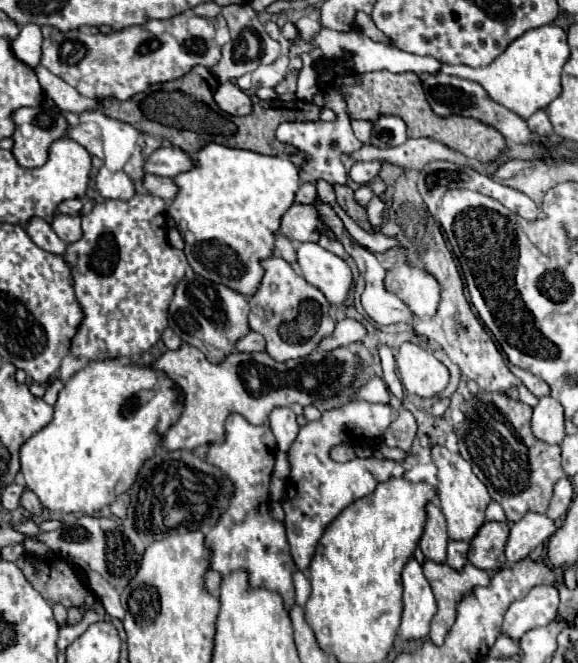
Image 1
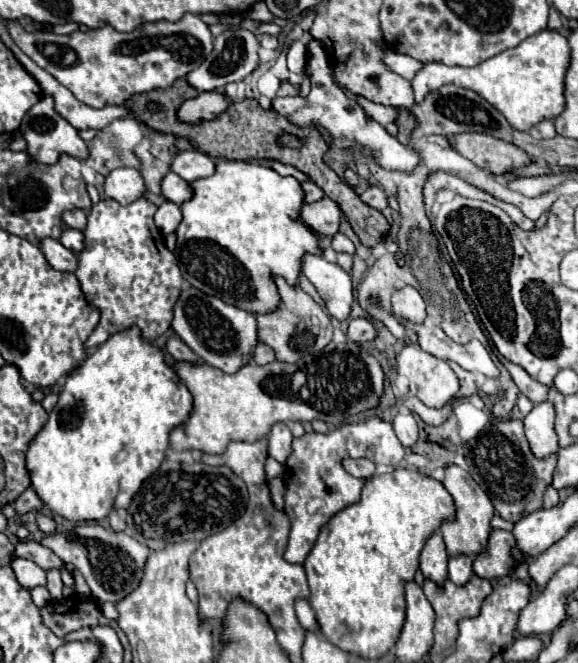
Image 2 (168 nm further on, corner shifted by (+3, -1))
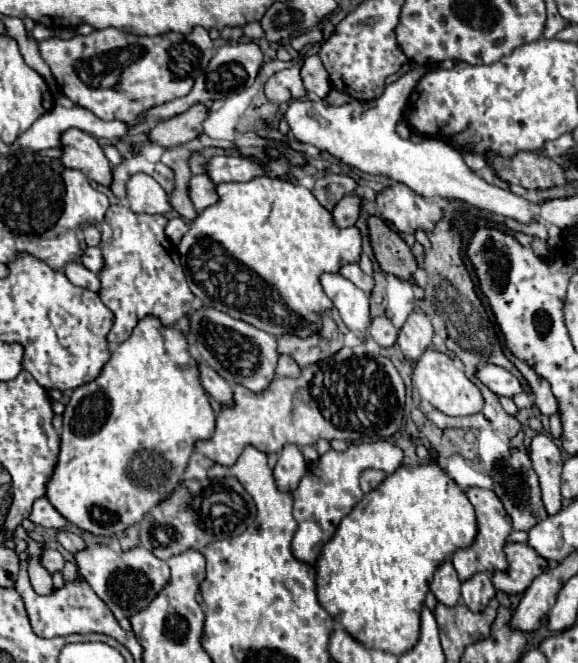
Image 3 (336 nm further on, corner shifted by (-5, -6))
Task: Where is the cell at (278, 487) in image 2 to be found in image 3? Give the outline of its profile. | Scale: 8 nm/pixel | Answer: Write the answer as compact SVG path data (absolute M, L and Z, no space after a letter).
M288 444L279 454L278 464L274 468L276 484L282 492L292 492L298 488L298 482L306 474L308 464L298 446Z

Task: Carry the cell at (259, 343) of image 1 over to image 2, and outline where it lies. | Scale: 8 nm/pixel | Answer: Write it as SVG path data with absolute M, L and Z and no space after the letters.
M258 345L256 349L254 349L254 363L256 365L268 365L268 363L272 363L272 361L276 361L276 355L274 355L274 351L268 347L268 345Z

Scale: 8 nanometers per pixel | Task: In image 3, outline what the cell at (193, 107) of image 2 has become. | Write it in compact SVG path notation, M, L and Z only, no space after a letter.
M196 104L190 110L186 110L184 114L158 122L156 128L152 128L148 132L150 140L164 148L176 146L180 142L190 142L204 132L202 122L208 118L208 114L210 114L210 110L204 104Z

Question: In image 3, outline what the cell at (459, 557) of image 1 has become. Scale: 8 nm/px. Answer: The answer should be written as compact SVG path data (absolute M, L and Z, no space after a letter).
M478 572L462 582L462 600L474 612L484 610L494 594L496 590L490 582L490 576L484 572Z

